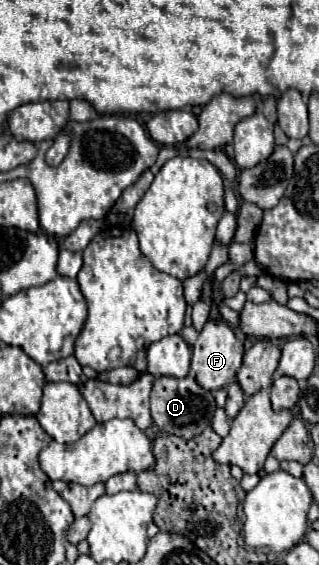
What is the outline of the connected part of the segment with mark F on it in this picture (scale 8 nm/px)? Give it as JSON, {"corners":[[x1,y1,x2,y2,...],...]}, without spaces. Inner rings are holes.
{"corners":[[207,321,199,333,197,343,193,345,191,371,195,373,195,379,203,389,215,391,227,385,235,377,237,369,241,367,241,357,243,357,243,347,237,341,233,329,225,321]]}

